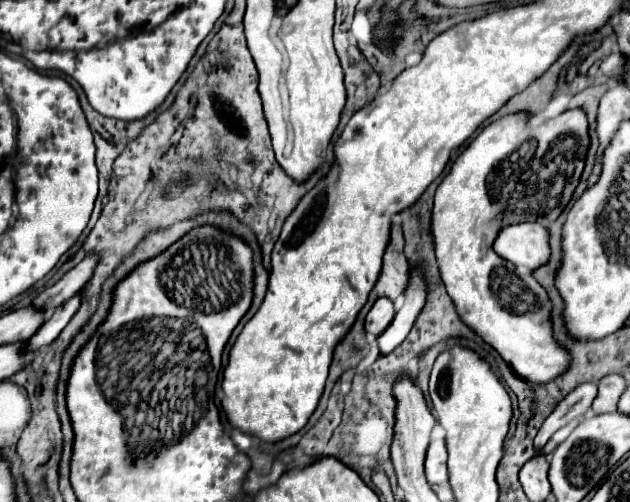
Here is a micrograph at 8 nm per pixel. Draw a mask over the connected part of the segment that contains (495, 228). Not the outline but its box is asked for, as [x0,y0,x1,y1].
[430,110,588,384]

